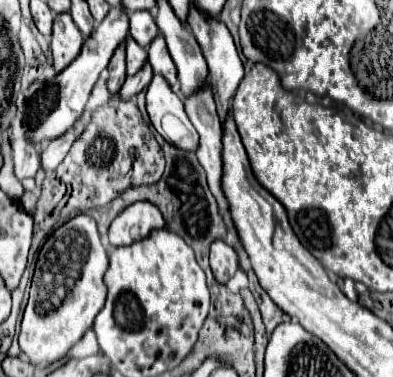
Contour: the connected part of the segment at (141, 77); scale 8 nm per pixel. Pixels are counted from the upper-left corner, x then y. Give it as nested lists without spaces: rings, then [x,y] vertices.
[[[146,62],[144,68],[142,68],[142,72],[136,72],[134,76],[128,76],[126,78],[126,82],[124,82],[124,86],[122,86],[122,90],[120,90],[118,96],[120,98],[130,98],[130,96],[138,94],[140,90],[144,90],[150,84],[150,78],[152,78],[152,68]]]

